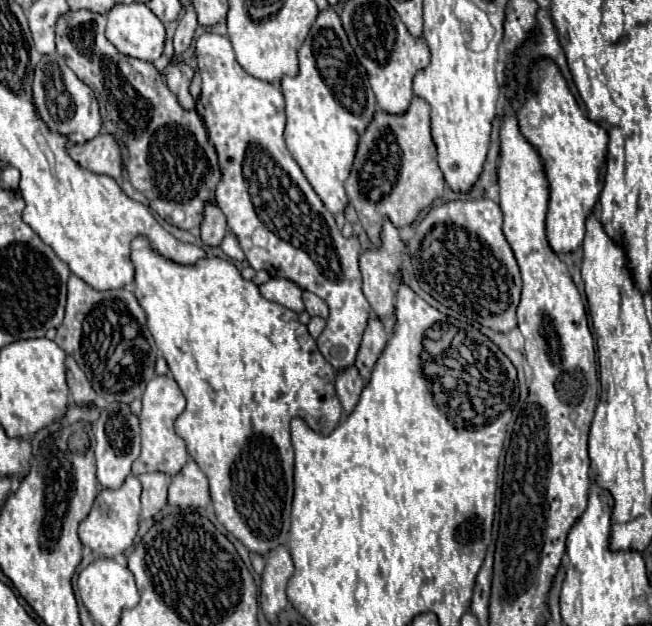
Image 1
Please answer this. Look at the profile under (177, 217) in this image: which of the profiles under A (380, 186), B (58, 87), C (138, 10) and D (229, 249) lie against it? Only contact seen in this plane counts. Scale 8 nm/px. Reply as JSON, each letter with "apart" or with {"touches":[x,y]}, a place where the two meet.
{"A":"apart","B":{"touches":[83,82]},"C":{"touches":[117,48]},"D":"apart"}

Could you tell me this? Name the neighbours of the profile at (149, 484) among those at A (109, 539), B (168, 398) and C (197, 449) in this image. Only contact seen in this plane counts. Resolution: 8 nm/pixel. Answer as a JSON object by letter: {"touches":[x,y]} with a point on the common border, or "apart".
{"A":{"touches":[140,496]},"B":{"touches":[155,470]},"C":"apart"}

